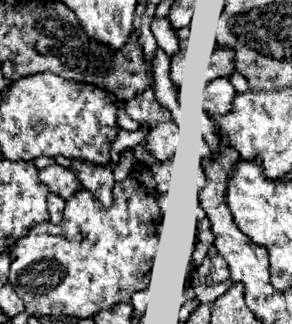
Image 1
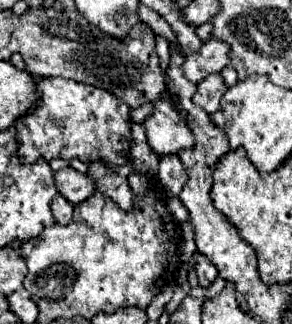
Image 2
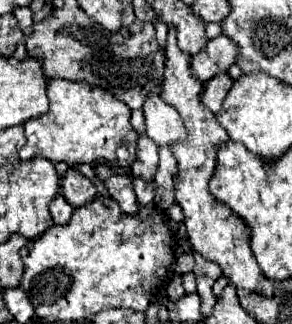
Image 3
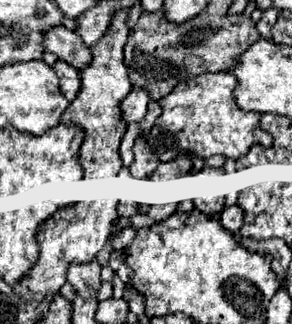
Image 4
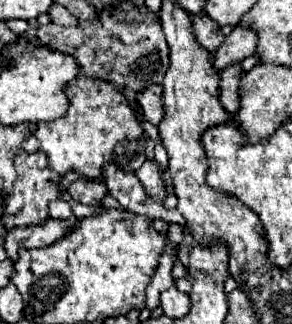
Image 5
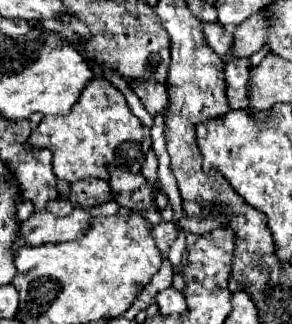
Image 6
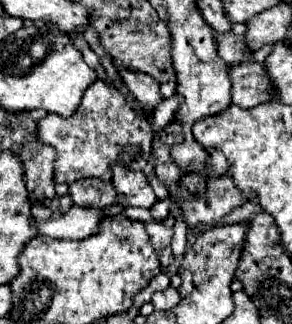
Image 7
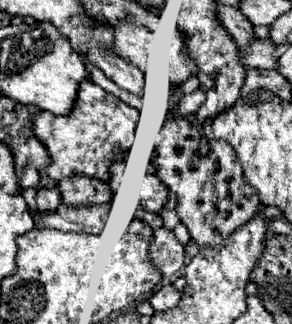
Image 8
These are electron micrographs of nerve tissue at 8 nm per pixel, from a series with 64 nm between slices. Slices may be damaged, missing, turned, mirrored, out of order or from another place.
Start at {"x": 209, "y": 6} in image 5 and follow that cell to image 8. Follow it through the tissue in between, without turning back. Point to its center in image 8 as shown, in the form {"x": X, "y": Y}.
{"x": 262, "y": 11}

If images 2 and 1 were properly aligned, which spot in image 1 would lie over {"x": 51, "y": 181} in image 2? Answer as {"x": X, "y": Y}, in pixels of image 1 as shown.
{"x": 44, "y": 180}

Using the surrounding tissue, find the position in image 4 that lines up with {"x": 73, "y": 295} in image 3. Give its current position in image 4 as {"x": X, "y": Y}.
{"x": 218, "y": 300}

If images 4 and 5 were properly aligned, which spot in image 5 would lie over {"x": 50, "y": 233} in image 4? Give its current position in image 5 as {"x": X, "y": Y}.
{"x": 241, "y": 226}

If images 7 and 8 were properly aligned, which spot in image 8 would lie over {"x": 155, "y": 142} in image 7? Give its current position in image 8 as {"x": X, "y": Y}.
{"x": 168, "y": 146}

